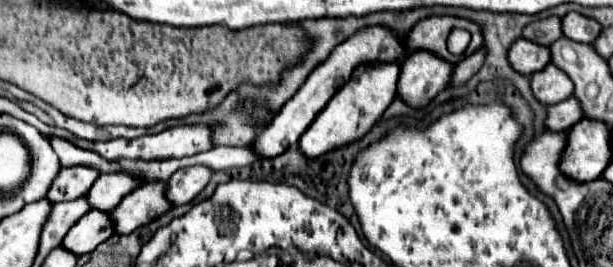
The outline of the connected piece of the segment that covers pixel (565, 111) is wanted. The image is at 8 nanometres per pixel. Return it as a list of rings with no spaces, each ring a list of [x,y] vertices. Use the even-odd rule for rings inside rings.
[[[570,97],[568,101],[548,107],[546,127],[550,131],[566,131],[570,129],[570,125],[574,125],[574,121],[580,121],[580,119],[582,119],[582,105],[578,105],[578,101]]]

